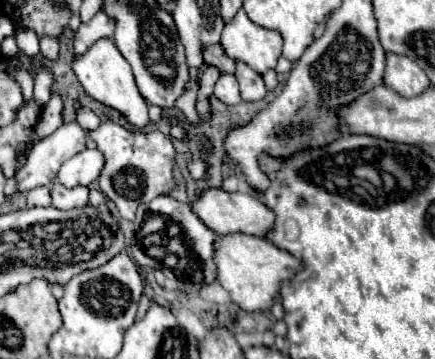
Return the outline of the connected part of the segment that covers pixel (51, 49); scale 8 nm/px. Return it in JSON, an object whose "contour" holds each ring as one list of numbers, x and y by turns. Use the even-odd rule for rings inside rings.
{"contour":[[43,36,41,38,41,54,49,60,55,60,59,54,59,40,53,36]]}

